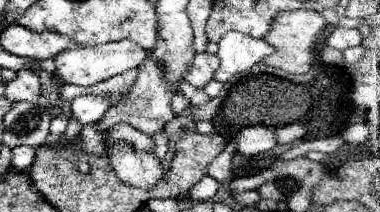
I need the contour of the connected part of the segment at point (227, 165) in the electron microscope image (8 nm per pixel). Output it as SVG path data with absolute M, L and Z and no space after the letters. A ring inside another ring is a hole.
M227 144L227 148L209 164L209 176L213 176L215 180L229 182L231 180L231 158L235 154L235 146Z

